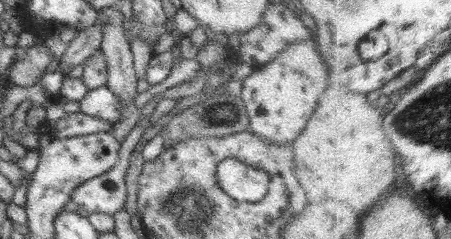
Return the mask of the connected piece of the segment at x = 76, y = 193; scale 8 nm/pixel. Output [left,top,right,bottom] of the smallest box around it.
[70,120,151,216]

